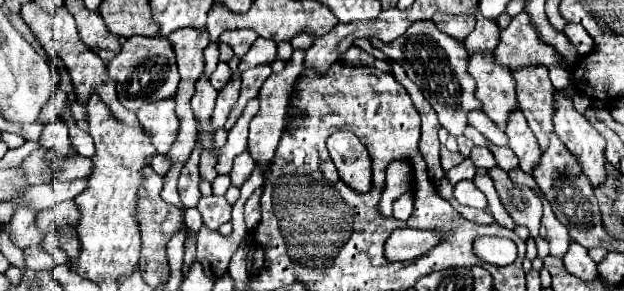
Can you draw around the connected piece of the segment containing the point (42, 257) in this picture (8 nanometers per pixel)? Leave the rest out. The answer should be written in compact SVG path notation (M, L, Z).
M31 245L31 247L25 247L25 259L27 259L29 269L33 269L33 271L43 271L43 269L49 271L55 265L67 263L69 255L63 249L55 249L55 255L53 255L53 253L47 253L43 245Z

